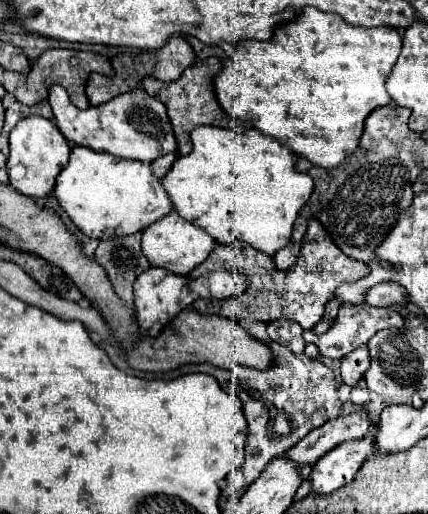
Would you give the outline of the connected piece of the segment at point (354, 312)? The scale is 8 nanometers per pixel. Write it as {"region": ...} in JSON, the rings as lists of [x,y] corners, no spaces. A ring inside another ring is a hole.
{"region":[[[361,303],[361,305],[341,307],[339,315],[337,315],[337,323],[327,333],[323,333],[321,337],[317,337],[313,331],[303,331],[303,337],[307,343],[315,343],[323,357],[341,359],[343,355],[347,355],[349,351],[353,351],[361,343],[367,343],[377,331],[387,329],[387,327],[403,327],[403,317],[391,307],[373,307],[373,305]]]}

